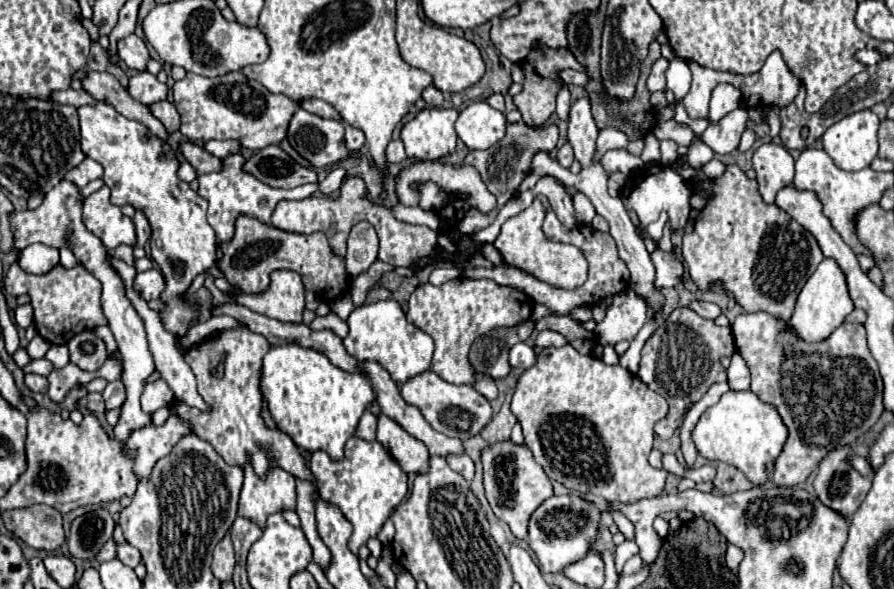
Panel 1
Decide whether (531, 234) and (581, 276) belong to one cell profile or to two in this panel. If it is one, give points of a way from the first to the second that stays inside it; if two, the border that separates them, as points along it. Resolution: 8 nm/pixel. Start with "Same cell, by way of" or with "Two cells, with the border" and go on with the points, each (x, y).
Same cell, by way of (531, 239)

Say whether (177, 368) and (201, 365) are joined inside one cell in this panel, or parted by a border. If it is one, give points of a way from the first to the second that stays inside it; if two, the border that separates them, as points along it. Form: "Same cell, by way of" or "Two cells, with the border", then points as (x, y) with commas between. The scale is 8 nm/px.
Two cells, with the border (209, 404), (199, 394), (196, 376), (193, 374), (189, 364), (185, 362), (184, 351)

